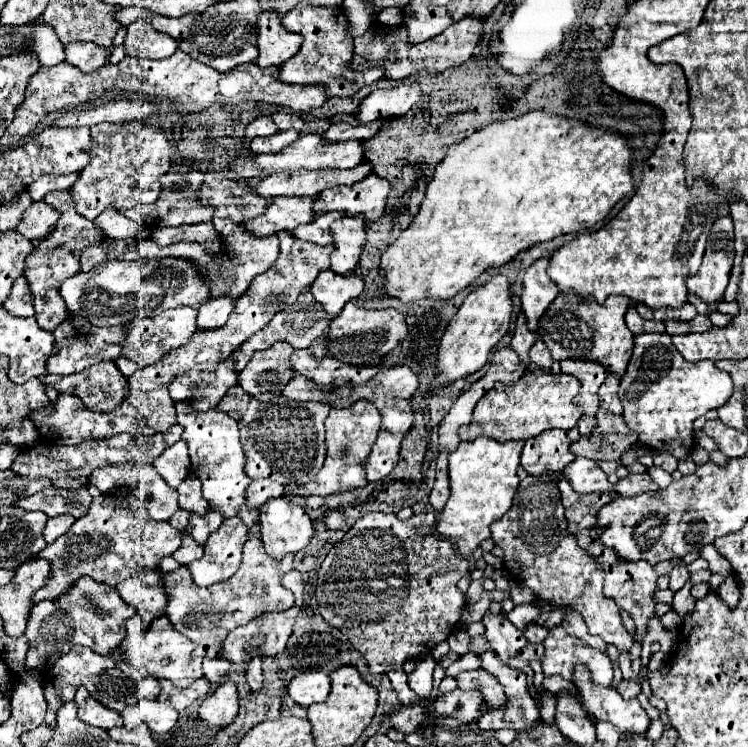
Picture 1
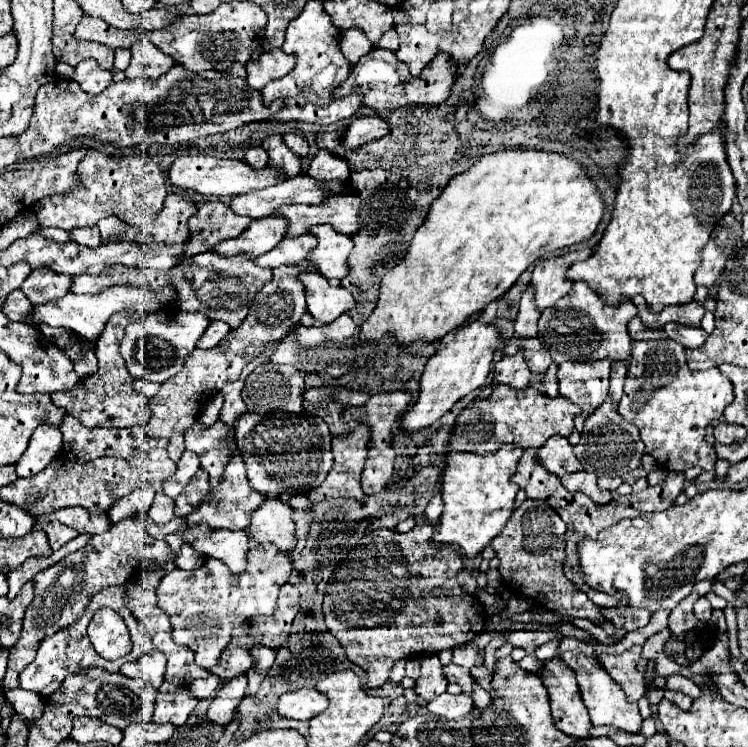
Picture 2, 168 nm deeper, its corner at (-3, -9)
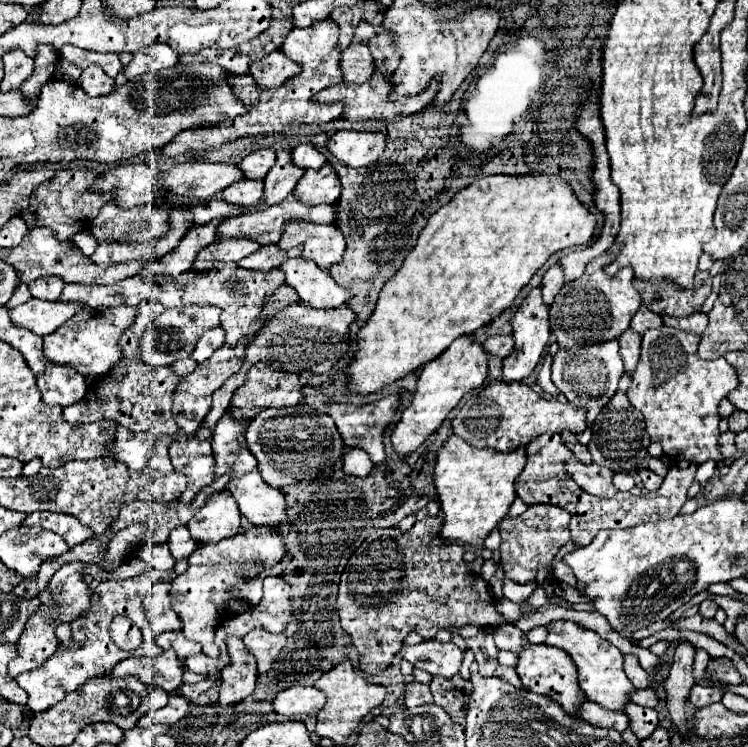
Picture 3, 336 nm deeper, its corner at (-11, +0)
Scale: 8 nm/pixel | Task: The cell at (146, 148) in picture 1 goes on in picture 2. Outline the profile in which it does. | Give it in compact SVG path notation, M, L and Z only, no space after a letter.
M90 151L78 165L78 187L60 195L40 199L32 211L40 227L58 227L70 231L74 227L94 227L102 217L118 215L132 225L146 227L156 219L166 199L166 175L150 157L106 157L102 151Z

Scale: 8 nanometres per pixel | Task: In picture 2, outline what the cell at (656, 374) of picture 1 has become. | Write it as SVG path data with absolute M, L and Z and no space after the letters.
M662 339L632 345L630 369L618 413L640 429L646 453L664 469L686 471L690 467L702 467L712 471L718 457L714 447L704 439L706 427L722 417L722 411L730 405L732 397L732 383L716 367L690 371L684 347L672 339Z

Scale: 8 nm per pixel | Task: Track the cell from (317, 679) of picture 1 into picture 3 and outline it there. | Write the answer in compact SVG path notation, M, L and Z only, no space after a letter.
M292 686L282 690L274 698L274 712L284 716L294 716L294 714L314 716L324 708L324 704L326 696L316 686Z

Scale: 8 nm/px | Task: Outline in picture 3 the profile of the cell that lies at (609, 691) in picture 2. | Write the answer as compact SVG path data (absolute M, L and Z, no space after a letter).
M558 620L558 622L550 622L546 628L548 628L546 644L556 646L556 648L564 648L572 656L572 660L578 668L580 688L586 692L588 700L592 700L592 702L596 702L602 708L608 708L612 712L624 712L626 704L630 704L630 694L636 688L632 686L632 682L628 680L628 676L622 668L620 650L616 646L612 646L608 640L600 638L596 632L586 630L574 622Z

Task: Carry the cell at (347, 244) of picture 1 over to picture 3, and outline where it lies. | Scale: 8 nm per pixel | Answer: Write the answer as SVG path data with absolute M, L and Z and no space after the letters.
M292 220L284 224L280 248L290 250L298 244L304 244L302 258L314 260L320 268L332 268L342 260L346 250L346 240L334 224L316 224L306 220Z

